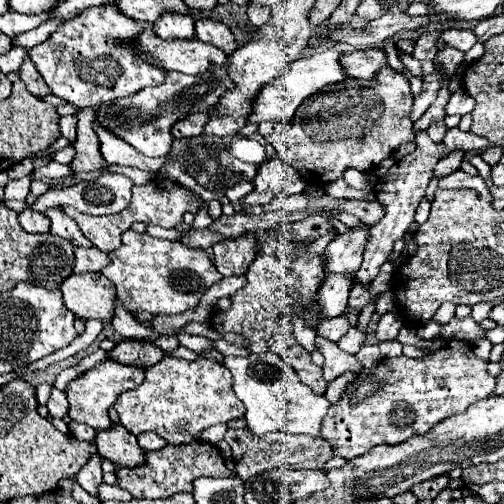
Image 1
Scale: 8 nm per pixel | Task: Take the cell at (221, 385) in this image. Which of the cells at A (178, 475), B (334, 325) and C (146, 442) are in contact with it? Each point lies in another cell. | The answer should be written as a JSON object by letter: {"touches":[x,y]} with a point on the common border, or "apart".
{"A":{"touches":[182,444]},"B":"apart","C":{"touches":[155,433]}}

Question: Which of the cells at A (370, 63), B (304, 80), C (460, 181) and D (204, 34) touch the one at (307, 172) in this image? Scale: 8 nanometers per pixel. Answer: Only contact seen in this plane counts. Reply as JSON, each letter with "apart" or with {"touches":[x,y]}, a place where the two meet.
{"A":{"touches":[368,79]},"B":{"touches":[315,94]},"C":"apart","D":"apart"}

